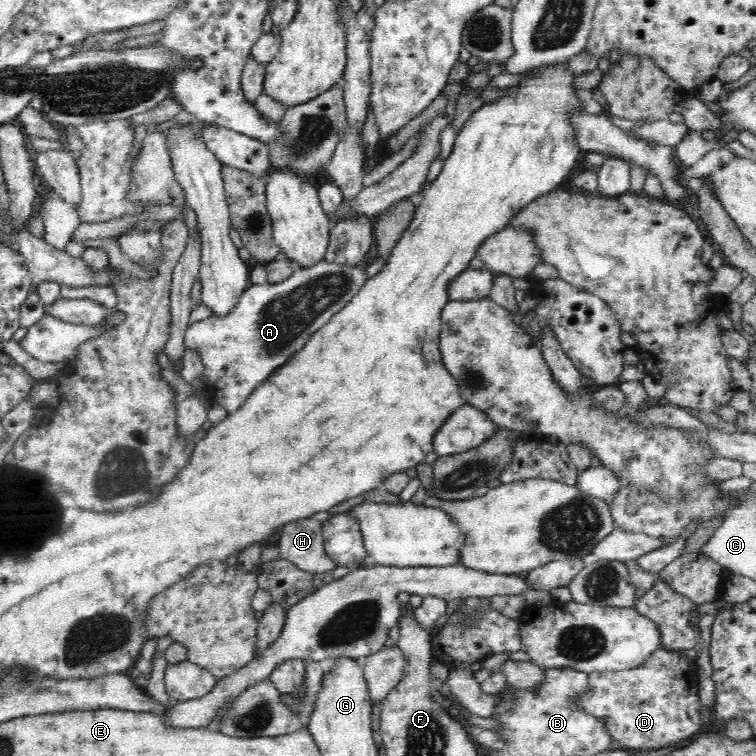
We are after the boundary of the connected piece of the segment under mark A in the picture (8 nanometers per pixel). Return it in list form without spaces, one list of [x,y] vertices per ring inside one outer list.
[[[327,262],[298,269],[279,284],[251,285],[230,315],[193,322],[185,332],[184,345],[200,353],[205,364],[212,400],[228,414],[244,404],[252,390],[286,364],[338,310],[367,282],[366,270]]]

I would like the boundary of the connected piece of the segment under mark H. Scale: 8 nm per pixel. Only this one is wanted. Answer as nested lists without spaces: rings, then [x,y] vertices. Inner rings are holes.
[[[312,517],[284,525],[277,544],[281,558],[293,562],[300,570],[325,573],[339,566],[326,554],[323,523]]]

